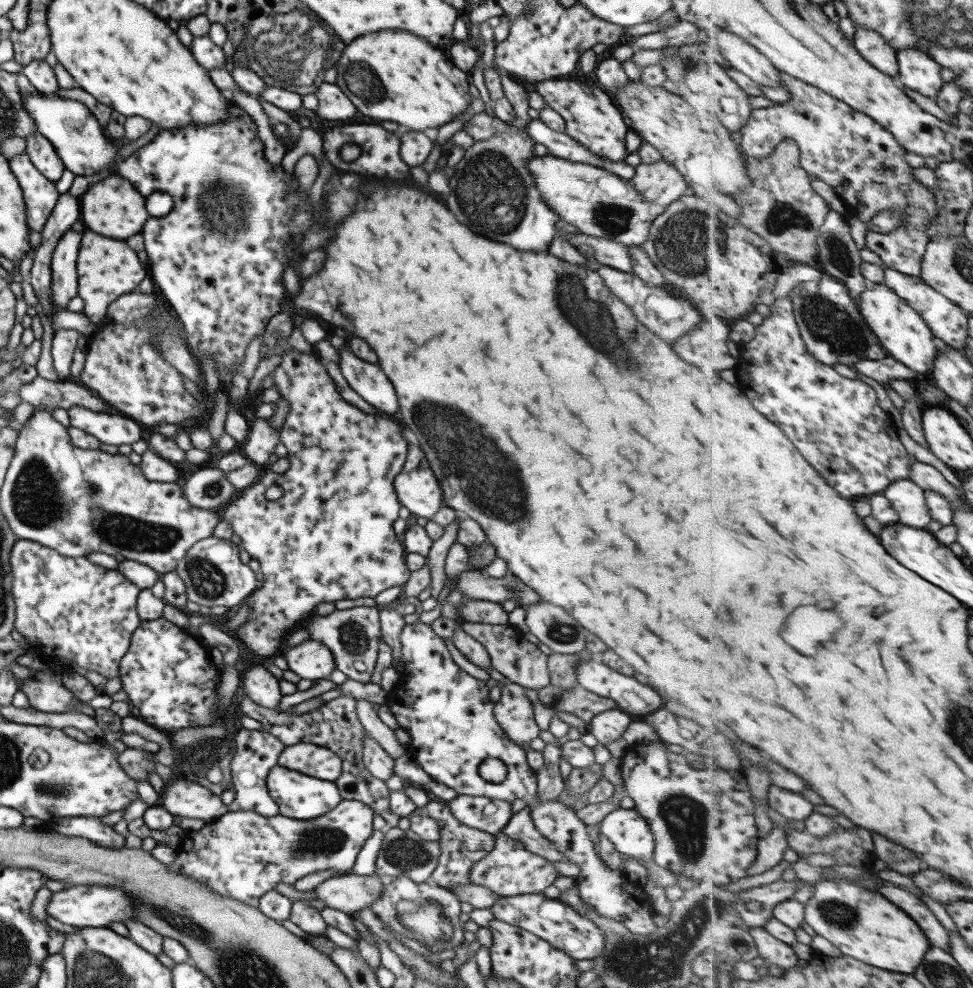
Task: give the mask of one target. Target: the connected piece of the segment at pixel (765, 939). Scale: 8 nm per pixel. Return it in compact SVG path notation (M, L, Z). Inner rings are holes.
M765 927L750 929L756 939L761 957L766 960L767 965L776 964L776 966L791 969L801 964L799 953L791 944L776 938Z

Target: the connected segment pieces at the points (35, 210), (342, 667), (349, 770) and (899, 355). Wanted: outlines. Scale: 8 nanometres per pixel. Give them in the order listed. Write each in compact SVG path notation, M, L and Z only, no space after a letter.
M27 153L12 156L9 166L23 193L28 226L42 232L60 196L56 186L36 169Z
M356 606L356 608L344 610L336 609L327 616L314 614L300 623L297 629L302 628L308 631L309 640L317 641L324 644L324 647L328 647L334 658L336 669L343 672L348 679L367 684L374 672L379 644L382 640L378 609L379 607Z
M247 695L240 703L243 714L257 720L263 730L270 731L285 746L300 743L316 744L332 750L342 760L342 774L336 780L340 796L346 800L358 800L372 807L387 821L387 828L398 827L400 815L390 812L389 790L384 781L372 776L363 764L363 739L370 736L359 721L356 712L356 699L342 695L324 702L320 707L303 714L286 714L279 708L264 708L256 704Z
M873 284L872 288L863 292L860 307L866 320L883 342L883 346L892 353L892 357L904 362L916 372L926 373L935 370L940 356L936 344L937 336L920 311L900 296L895 289L886 284Z

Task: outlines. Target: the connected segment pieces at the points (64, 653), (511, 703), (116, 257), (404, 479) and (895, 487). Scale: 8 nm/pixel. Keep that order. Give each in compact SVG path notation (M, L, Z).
M16 538L16 542L10 551L10 570L12 570L12 596L15 603L15 624L14 627L18 633L22 634L31 644L34 644L34 650L42 654L49 660L70 659L78 666L88 669L89 671L97 672L106 677L108 680L116 678L120 673L121 659L129 652L132 634L139 628L142 620L137 614L137 598L141 588L128 580L117 569L104 568L100 564L96 564L86 557L69 557L62 556L58 551L46 548L33 540L24 540Z
M513 682L502 687L502 698L494 705L493 714L496 722L500 724L500 728L504 730L504 734L510 738L509 740L522 747L522 744L531 744L532 740L536 740L540 736L540 728L534 719L534 707L528 696L524 694L524 687Z
M90 230L83 232L82 244L78 250L77 256L77 274L78 274L78 296L84 300L83 312L98 327L107 321L107 308L111 302L114 302L118 296L128 294L138 288L138 284L146 278L146 270L140 264L140 258L132 248L126 246L126 241L112 240L107 236L95 233Z
M415 441L408 446L406 462L393 483L401 505L415 516L431 519L444 505L442 487Z
M911 478L896 481L884 494L900 512L901 522L905 525L925 529L934 522L934 515L928 506L927 490Z

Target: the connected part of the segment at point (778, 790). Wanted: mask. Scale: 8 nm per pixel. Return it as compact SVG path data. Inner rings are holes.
M772 785L770 791L771 806L790 820L807 821L816 813L816 804L802 793L797 793L780 785Z

